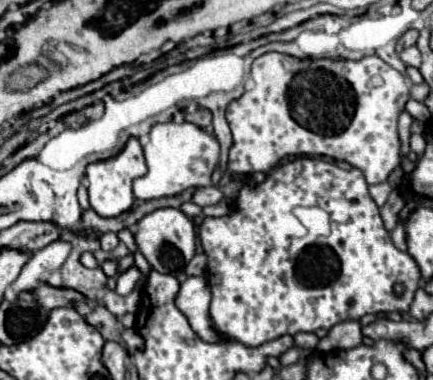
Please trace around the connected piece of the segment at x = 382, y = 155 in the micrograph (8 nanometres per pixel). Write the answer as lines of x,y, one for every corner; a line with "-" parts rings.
269,52
269,54
263,54
259,56
255,62
253,62
253,68
251,68
251,78
255,82
255,86
251,90
247,90
239,100
233,100
227,108
227,122
231,126
231,132
233,132
233,146
229,150
229,162
227,162
227,171
222,175
219,182
220,188
224,194
224,197
229,201
234,201
237,198
238,192
241,189
241,184
234,181
234,174
255,174
255,172
263,172
265,176
271,174
271,170
275,170
287,156
301,156
301,154
307,154
307,156
327,156
327,158
333,158
333,160
343,160
343,162
349,162
353,168
359,168
367,180
367,184
379,184
379,182
385,182
387,176
399,166
399,154
401,154
401,142
399,142
399,134
397,134
397,116
399,112
403,110
407,98
409,98
409,86
405,84
403,80
403,74
393,70
389,64
385,64
381,58
377,56
367,56
367,58
361,58
357,62
351,62
351,60
299,60
299,58
293,58
293,56
285,56
285,54
277,54
277,52

